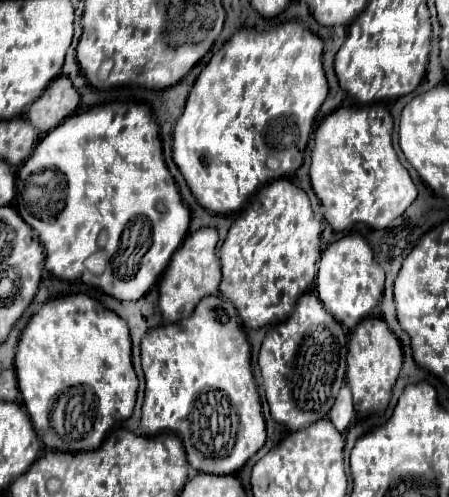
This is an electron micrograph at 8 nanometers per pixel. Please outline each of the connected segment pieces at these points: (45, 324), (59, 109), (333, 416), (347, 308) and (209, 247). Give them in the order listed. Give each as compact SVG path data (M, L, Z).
M67 295L43 303L21 333L15 371L23 405L33 421L37 437L53 451L77 453L97 449L107 431L115 423L129 419L135 407L139 379L131 363L129 327L117 313L85 295Z
M61 75L53 83L49 83L49 89L29 107L29 121L33 127L37 127L41 133L49 133L53 127L57 127L63 119L73 115L79 107L79 91L73 87L73 83Z
M347 385L341 387L333 409L329 411L329 419L331 423L337 427L337 431L345 431L353 419L355 419L355 409L353 409L353 399L351 399L351 391Z
M345 235L343 239L331 243L323 255L317 273L317 295L325 309L345 327L353 329L361 319L369 317L381 301L385 273L373 259L373 251L361 235Z
M205 227L191 233L183 245L175 251L167 271L159 283L159 309L167 323L179 323L181 319L189 317L197 303L211 293L219 291L221 281L221 265L217 257L217 229Z

